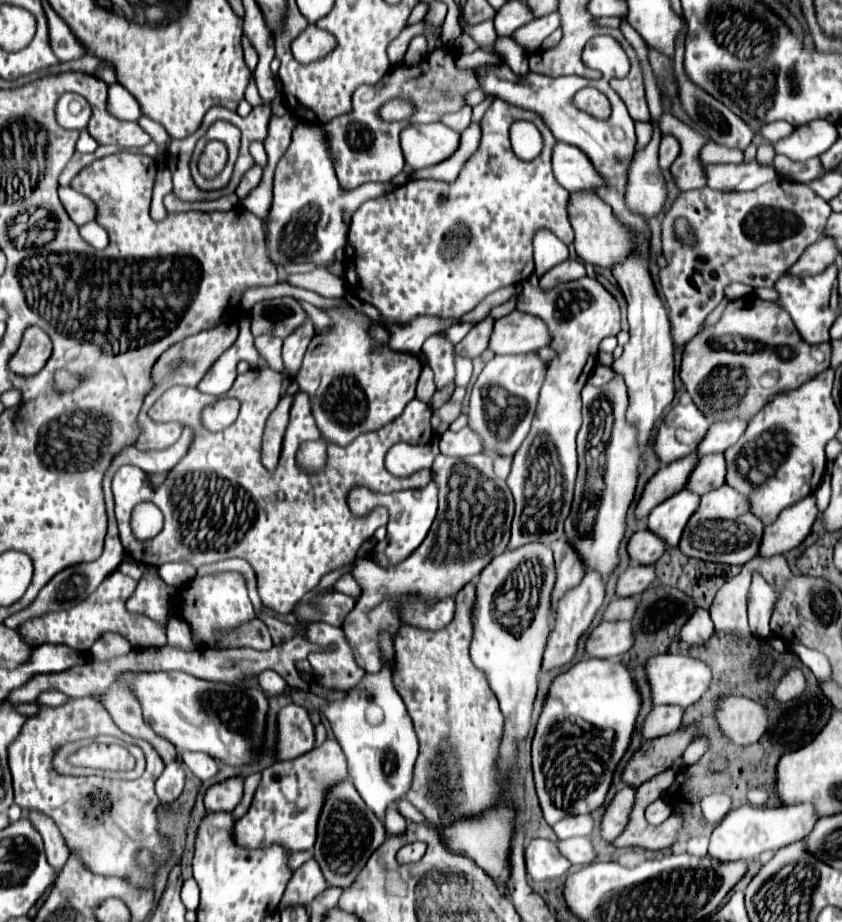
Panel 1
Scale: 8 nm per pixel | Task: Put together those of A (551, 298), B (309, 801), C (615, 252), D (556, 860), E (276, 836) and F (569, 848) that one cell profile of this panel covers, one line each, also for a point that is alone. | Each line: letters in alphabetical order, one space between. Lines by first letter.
A
B E
C
D
F

